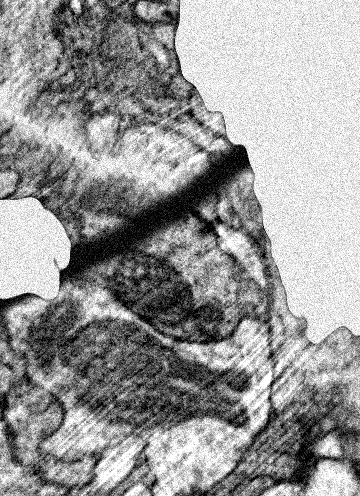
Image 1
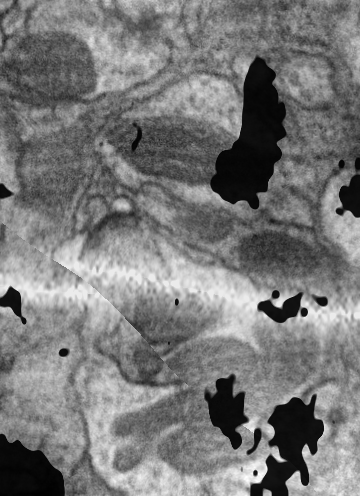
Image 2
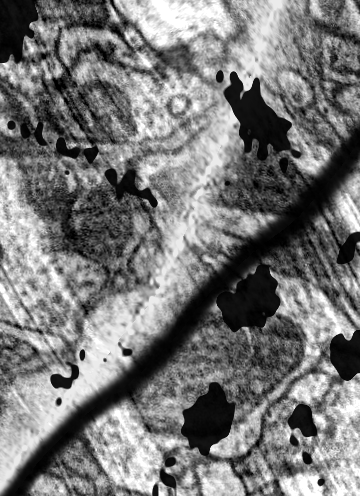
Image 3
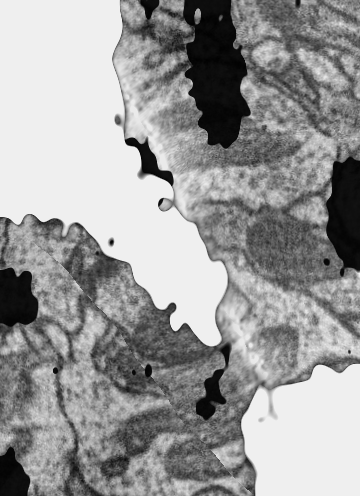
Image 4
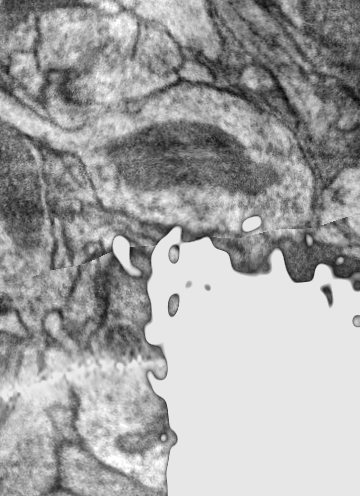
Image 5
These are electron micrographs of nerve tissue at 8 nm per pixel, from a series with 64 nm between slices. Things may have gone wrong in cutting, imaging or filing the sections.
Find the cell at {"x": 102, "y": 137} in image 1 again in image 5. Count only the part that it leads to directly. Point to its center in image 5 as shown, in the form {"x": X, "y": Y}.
{"x": 258, "y": 81}

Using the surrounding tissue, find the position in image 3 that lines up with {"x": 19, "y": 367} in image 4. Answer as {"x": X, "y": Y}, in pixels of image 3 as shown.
{"x": 22, "y": 378}

